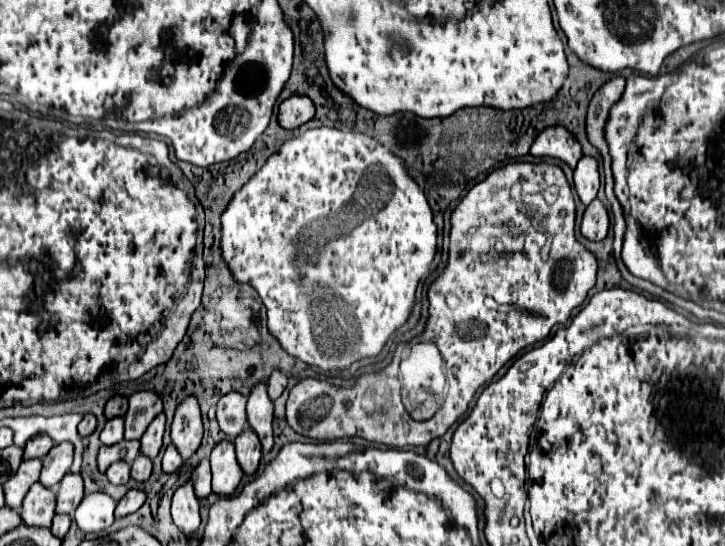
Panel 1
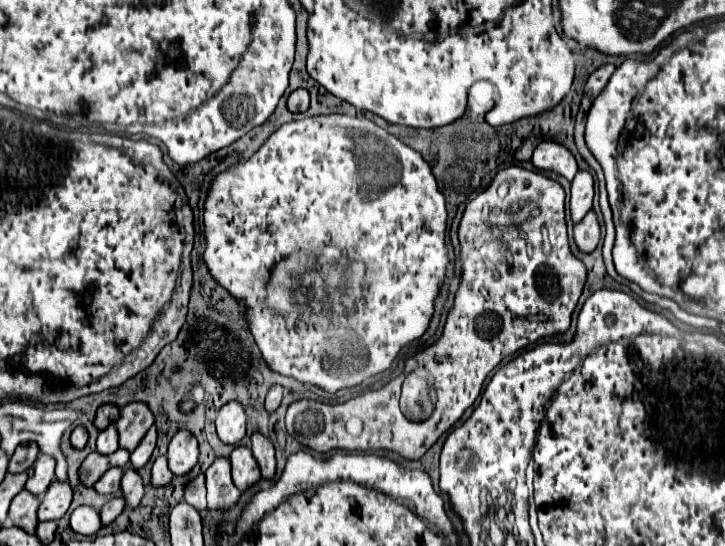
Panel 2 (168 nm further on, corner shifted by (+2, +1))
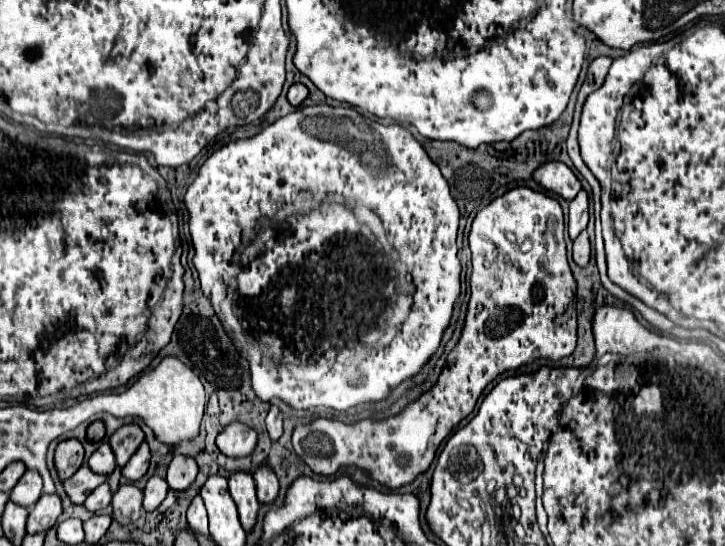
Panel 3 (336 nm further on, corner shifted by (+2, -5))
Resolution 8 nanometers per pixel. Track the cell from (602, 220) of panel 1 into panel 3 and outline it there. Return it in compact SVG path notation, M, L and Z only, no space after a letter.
M582 230L574 240L574 262L578 266L586 266L588 260L590 260L590 238L588 230Z

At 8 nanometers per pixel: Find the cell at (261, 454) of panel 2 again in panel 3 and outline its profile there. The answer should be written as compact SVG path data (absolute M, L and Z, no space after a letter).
M260 464L254 470L254 480L256 480L256 492L258 492L258 500L264 504L270 504L276 500L278 496L278 478L274 474L274 470L268 464Z

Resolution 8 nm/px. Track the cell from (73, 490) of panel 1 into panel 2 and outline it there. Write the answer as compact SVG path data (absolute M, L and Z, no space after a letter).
M54 480L48 492L44 492L42 496L42 502L38 508L38 522L60 520L70 508L70 502L72 502L72 488L68 486L68 482Z

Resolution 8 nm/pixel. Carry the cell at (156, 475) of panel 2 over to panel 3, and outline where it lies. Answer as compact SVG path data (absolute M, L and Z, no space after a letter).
M152 476L144 488L144 510L152 510L152 508L156 510L156 506L160 506L166 494L168 494L166 480L160 476Z

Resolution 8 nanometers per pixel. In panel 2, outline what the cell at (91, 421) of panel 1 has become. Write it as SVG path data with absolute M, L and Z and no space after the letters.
M76 426L76 428L72 430L72 434L70 434L70 444L72 444L72 448L82 450L82 448L86 446L86 442L88 442L88 432L86 432L86 428Z

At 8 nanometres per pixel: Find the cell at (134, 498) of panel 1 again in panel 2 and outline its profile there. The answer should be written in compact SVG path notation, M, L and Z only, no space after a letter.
M112 498L110 502L106 502L100 508L100 522L102 522L102 526L112 524L120 516L122 510L124 510L124 500L122 498Z

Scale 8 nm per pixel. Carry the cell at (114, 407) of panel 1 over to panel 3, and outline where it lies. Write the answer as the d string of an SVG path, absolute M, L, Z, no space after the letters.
M96 420L88 426L88 440L100 442L100 440L104 440L104 436L106 436L106 426L102 420Z

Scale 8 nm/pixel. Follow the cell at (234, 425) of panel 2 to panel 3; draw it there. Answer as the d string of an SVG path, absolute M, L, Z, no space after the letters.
M232 422L218 434L216 446L224 456L230 458L248 456L256 446L256 432L242 422Z

